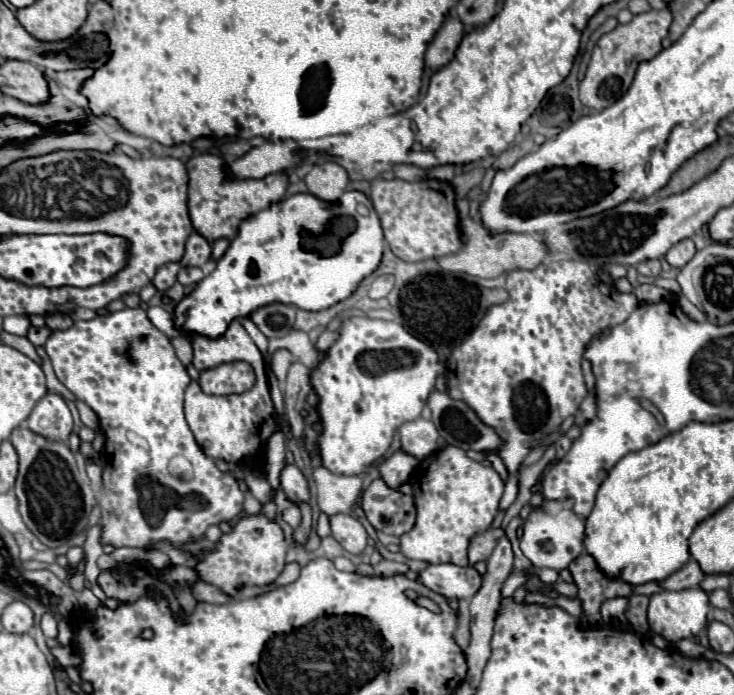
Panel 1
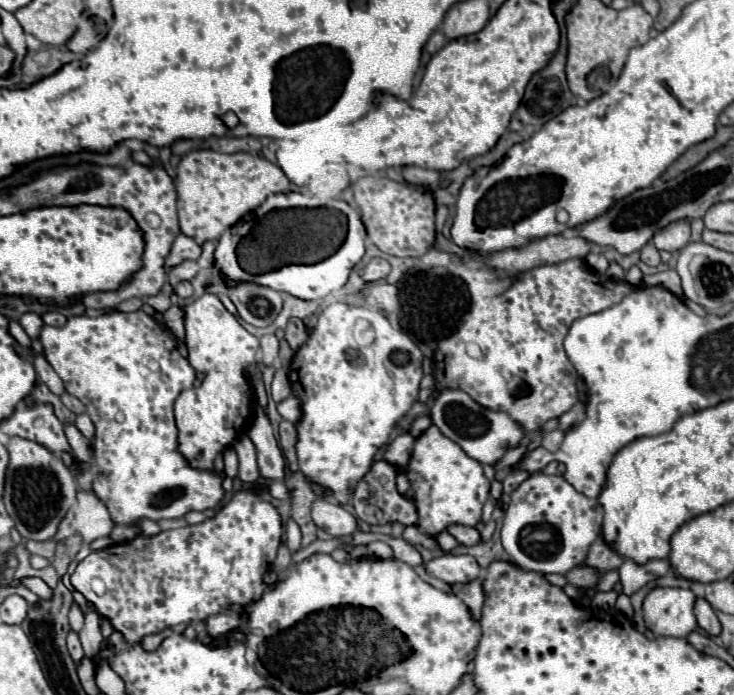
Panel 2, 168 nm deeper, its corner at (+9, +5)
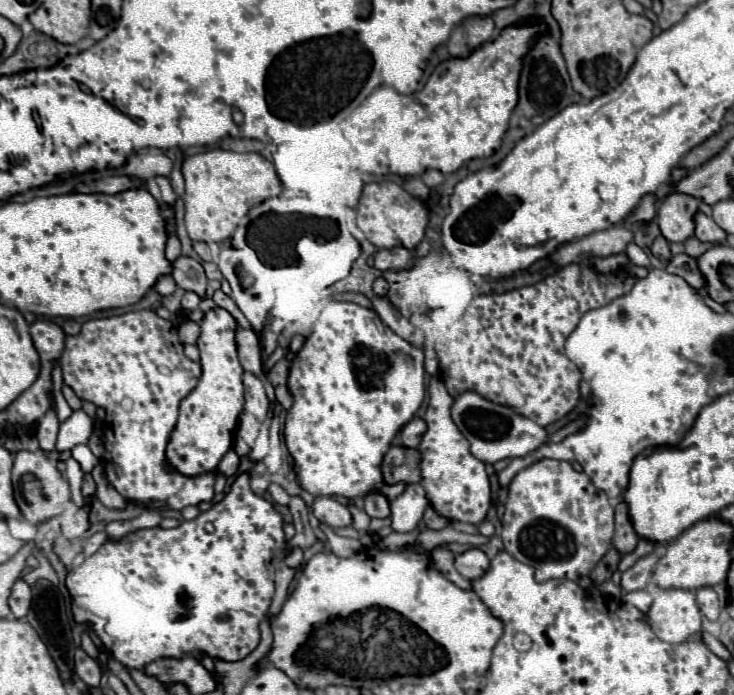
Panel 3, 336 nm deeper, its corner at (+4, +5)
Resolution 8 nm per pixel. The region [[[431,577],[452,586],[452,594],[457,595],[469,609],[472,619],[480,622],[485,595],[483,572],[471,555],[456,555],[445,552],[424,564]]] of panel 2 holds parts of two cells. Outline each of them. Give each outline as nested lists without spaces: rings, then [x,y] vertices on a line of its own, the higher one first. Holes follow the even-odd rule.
[[[445,552],[424,564],[431,577],[440,579],[449,586],[465,584],[483,577],[482,569],[471,555],[456,555]]]
[[[482,577],[475,579],[470,583],[453,585],[452,590],[452,594],[457,595],[457,597],[465,603],[472,619],[480,622],[485,601]]]

